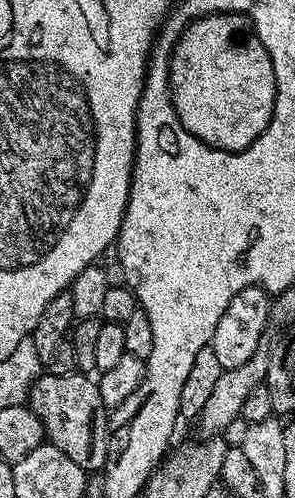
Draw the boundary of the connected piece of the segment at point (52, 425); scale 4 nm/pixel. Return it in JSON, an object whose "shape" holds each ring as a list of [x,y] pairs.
{"shape":[[[82,372],[70,375],[39,374],[32,384],[28,405],[31,412],[42,422],[49,445],[60,448],[64,456],[87,472],[101,471],[106,465],[110,428],[108,411],[100,400],[97,381]]]}

